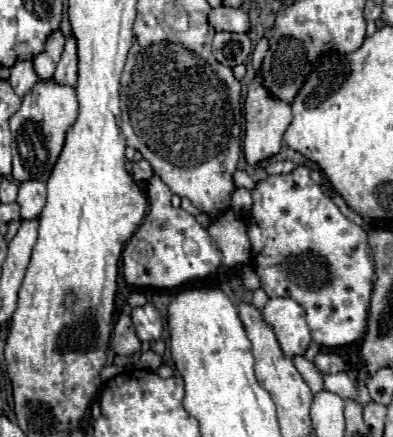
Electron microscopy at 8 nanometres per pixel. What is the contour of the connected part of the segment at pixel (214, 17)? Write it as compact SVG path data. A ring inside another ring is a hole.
M214 8L208 16L210 26L216 32L246 32L250 22L248 22L248 14L242 12L240 8Z

